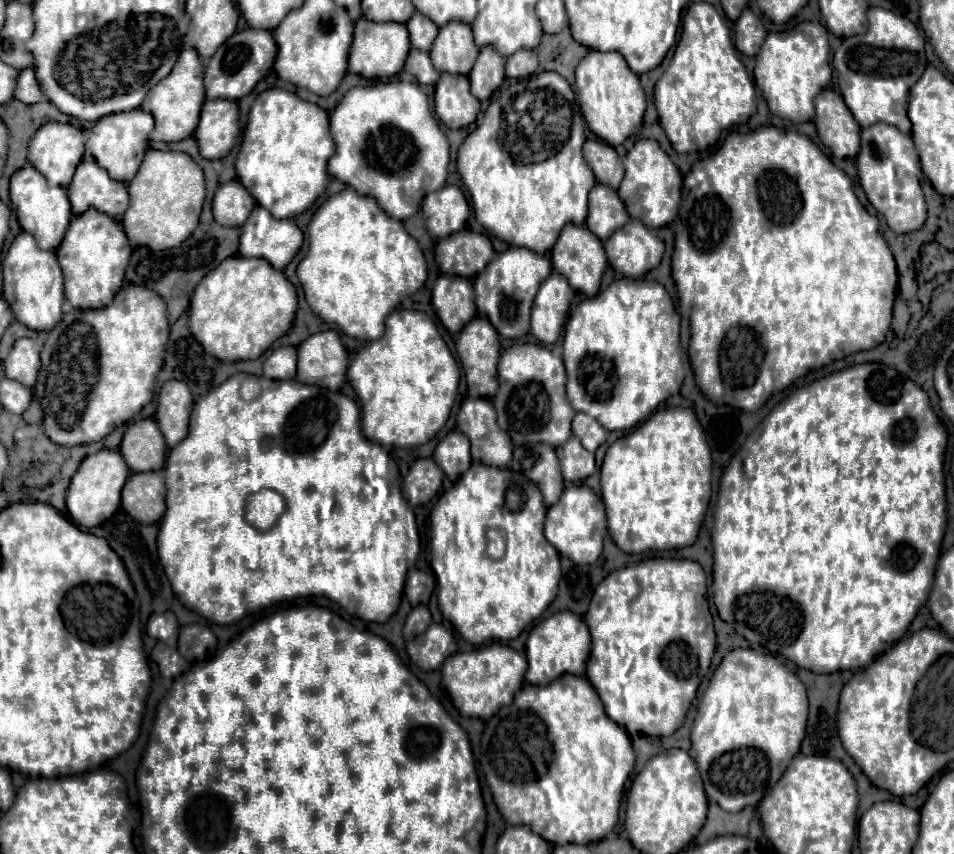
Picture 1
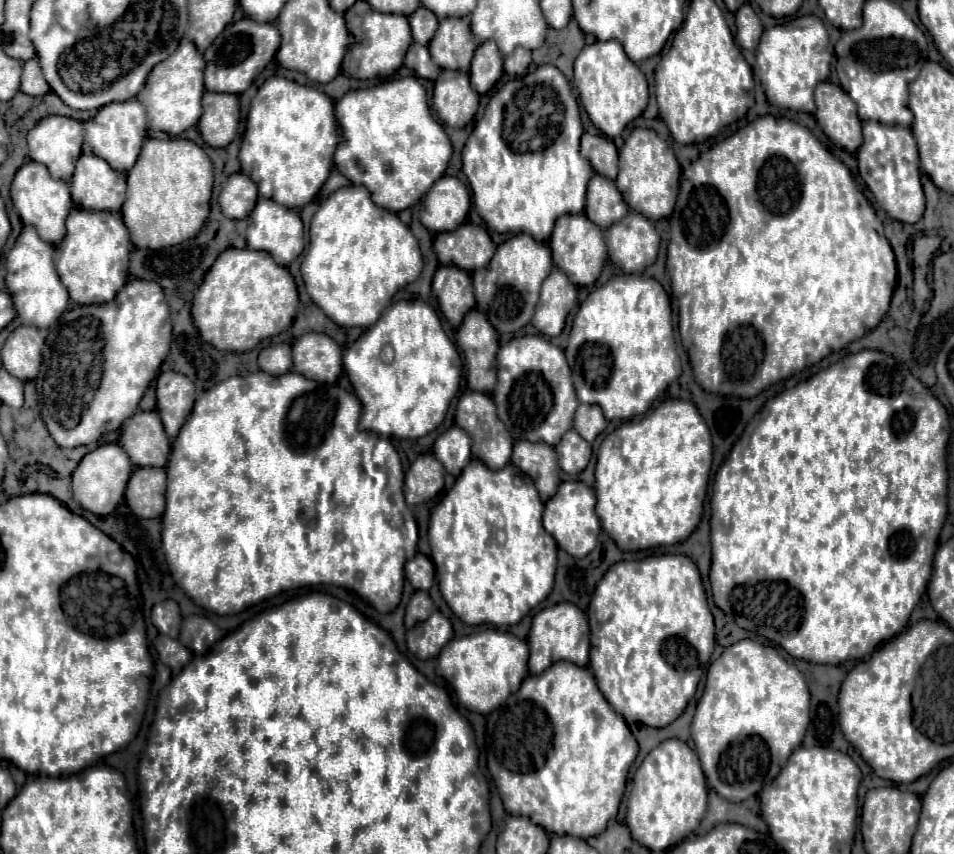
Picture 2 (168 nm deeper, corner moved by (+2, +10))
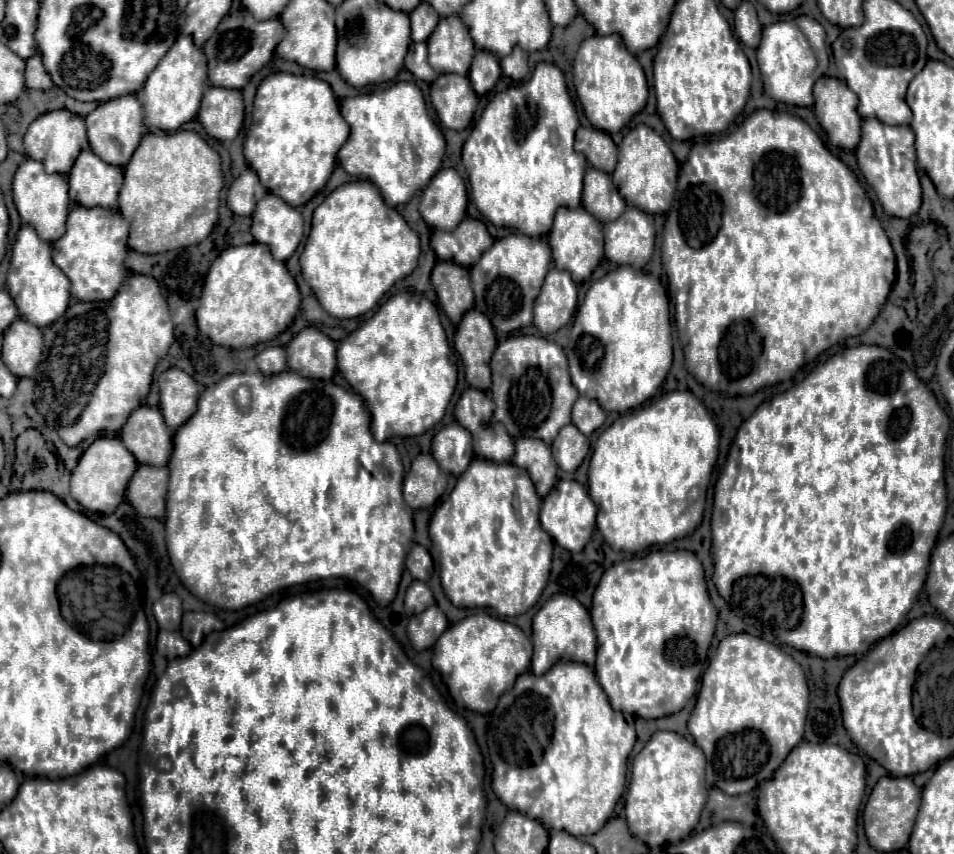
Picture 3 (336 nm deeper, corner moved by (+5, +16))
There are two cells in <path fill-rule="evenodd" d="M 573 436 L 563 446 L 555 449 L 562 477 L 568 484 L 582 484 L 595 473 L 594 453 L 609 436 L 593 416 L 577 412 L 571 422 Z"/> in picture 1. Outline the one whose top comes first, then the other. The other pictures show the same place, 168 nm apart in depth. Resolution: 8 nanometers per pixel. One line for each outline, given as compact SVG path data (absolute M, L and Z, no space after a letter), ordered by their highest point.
M584 412L575 414L571 429L573 436L579 438L582 447L593 453L606 442L609 436L609 431L606 431L593 416L587 416Z
M571 436L563 446L555 449L562 477L568 484L582 484L583 480L595 473L594 453L582 447L579 438Z

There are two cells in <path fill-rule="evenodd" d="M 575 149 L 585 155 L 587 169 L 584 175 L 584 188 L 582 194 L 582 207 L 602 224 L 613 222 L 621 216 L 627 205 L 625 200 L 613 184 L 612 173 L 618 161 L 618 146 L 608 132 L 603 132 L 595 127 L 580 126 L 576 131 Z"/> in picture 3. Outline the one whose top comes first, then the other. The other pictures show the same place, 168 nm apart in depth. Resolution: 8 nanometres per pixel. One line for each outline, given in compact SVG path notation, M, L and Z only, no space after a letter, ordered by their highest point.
M580 126L576 131L575 149L585 155L587 166L612 175L618 161L618 146L608 132Z
M587 166L582 207L604 224L617 220L627 205L618 188L613 184L612 175Z

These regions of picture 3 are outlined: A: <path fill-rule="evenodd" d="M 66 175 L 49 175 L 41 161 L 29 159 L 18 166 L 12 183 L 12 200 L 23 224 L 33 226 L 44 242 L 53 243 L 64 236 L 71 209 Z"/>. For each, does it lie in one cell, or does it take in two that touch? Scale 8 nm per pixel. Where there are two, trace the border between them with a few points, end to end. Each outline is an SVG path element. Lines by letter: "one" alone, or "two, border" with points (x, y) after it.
A: one

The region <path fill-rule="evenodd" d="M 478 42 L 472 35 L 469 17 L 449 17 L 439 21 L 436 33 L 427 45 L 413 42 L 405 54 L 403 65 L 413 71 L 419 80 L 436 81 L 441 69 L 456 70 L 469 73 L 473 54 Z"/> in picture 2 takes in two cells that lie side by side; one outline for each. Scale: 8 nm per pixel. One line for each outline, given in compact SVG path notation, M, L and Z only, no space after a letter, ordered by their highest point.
M449 17L439 21L427 47L439 68L469 73L477 45L469 17Z
M413 42L405 54L403 65L413 71L419 80L427 79L428 81L436 81L440 75L441 68L432 61L429 48L427 45L417 44Z

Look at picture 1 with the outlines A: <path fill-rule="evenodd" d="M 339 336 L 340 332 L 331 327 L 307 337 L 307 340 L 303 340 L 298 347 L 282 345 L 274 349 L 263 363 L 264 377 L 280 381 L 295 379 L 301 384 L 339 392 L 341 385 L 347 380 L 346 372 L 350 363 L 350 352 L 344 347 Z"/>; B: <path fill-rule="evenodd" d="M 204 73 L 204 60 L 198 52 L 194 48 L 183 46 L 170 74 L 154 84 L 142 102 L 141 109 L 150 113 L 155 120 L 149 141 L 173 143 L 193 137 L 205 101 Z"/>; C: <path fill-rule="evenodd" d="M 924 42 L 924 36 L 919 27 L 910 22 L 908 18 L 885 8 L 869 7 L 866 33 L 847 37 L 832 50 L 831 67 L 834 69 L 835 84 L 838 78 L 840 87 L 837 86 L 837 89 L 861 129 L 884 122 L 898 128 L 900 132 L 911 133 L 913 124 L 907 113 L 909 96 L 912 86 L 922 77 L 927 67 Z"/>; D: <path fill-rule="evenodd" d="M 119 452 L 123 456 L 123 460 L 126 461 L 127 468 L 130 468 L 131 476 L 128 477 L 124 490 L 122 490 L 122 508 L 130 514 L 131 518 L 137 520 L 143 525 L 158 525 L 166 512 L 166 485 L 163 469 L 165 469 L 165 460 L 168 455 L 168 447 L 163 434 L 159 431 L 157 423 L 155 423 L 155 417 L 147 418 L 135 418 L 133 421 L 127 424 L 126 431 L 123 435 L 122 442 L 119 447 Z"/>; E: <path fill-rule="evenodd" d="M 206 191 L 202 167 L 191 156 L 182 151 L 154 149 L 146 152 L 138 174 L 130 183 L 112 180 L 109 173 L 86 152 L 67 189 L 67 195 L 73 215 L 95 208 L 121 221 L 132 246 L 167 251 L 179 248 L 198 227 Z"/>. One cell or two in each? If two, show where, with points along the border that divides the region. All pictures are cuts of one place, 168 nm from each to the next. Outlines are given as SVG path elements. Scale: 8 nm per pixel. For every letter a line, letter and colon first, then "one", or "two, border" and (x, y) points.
A: two, border (297, 347), (297, 363), (295, 378)
B: one
C: one
D: two, border (161, 472), (150, 470), (131, 473)
E: two, border (127, 183), (129, 202), (120, 217), (121, 220)

